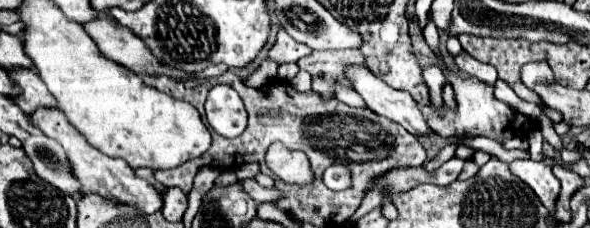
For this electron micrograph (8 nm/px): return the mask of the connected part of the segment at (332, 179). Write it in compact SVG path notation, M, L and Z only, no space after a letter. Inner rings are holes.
M333 163L323 174L324 184L333 191L351 187L351 172L343 163Z

